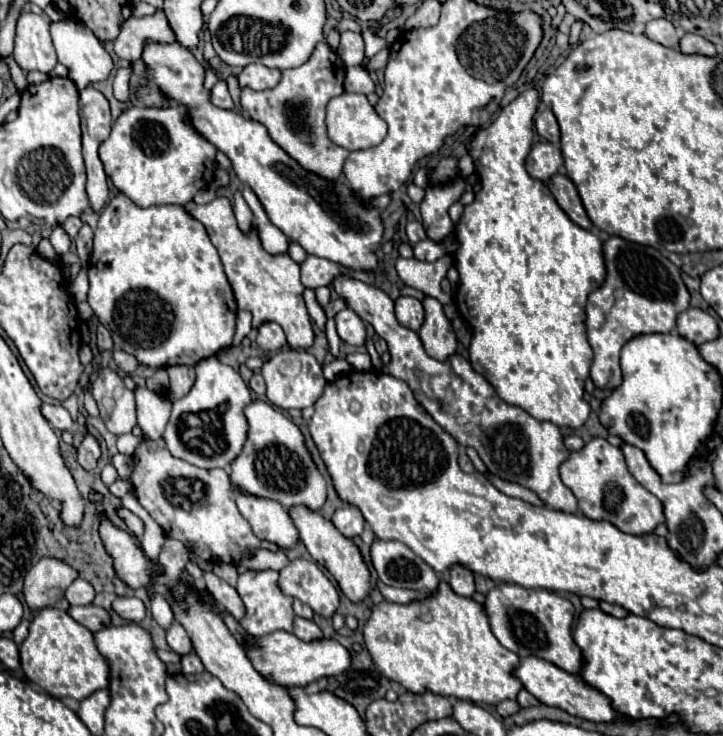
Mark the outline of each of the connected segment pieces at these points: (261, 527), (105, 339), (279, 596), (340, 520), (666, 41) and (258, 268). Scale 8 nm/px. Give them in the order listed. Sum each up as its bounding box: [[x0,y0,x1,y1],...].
[[233,487,299,549],[97,325,113,351],[237,569,293,637],[331,505,365,539],[645,19,679,49],[185,197,315,349]]

